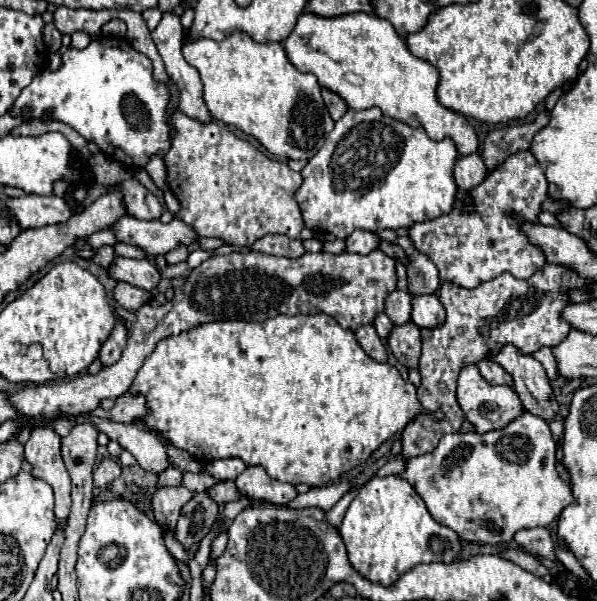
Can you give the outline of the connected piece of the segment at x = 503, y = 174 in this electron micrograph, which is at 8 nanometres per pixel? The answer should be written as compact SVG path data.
M529 150L511 154L479 186L471 188L467 196L471 198L469 204L455 202L449 214L413 224L407 234L413 248L437 266L441 282L475 288L503 272L515 278L529 278L545 266L545 254L521 230L523 222L539 224L541 204L547 198L545 174Z

